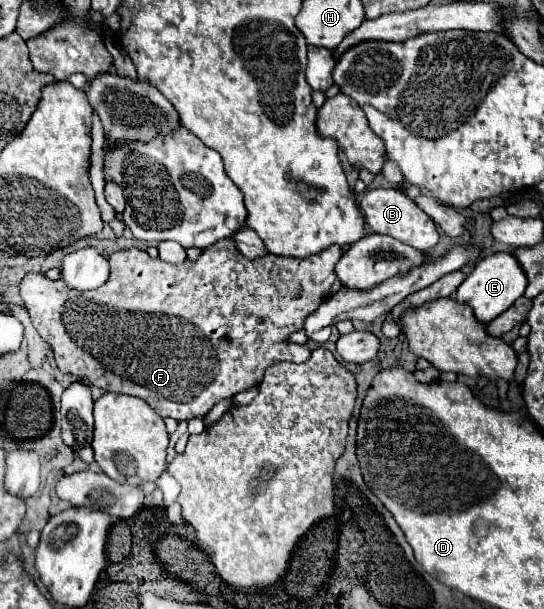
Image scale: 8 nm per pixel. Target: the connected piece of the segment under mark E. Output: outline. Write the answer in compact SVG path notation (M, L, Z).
M492 253L492 255L482 257L474 265L474 269L470 271L470 275L458 287L456 301L470 305L472 311L474 311L474 315L480 321L490 323L500 313L504 313L518 297L524 295L526 283L528 283L528 277L526 277L522 265L518 263L518 259L512 253Z

